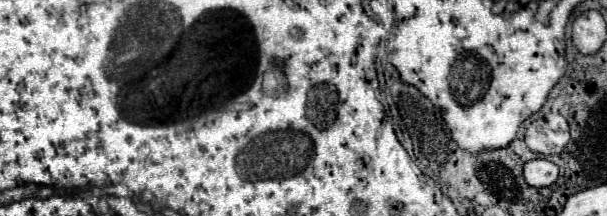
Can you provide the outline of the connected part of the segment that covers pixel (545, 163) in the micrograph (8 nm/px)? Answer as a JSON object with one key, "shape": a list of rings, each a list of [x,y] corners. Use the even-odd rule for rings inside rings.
{"shape":[[[533,159],[525,163],[525,181],[533,187],[547,187],[553,185],[557,181],[559,175],[559,167],[555,163],[551,163],[549,159]]]}

